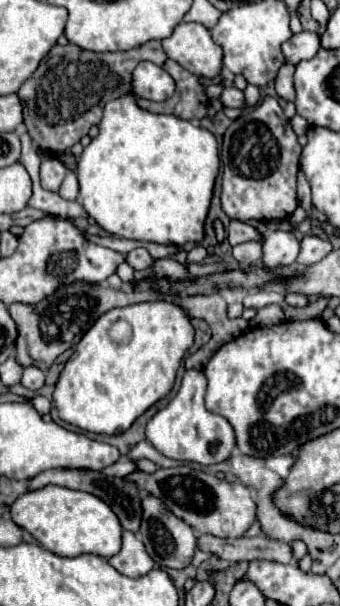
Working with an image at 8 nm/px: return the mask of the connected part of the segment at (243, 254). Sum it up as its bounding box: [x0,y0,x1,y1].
[234,240,262,266]

